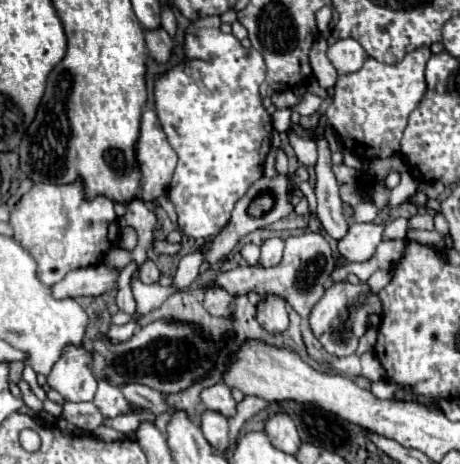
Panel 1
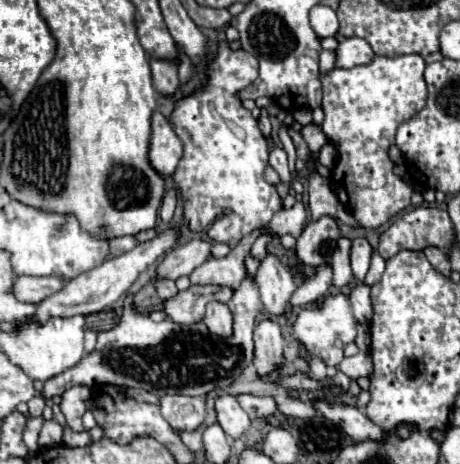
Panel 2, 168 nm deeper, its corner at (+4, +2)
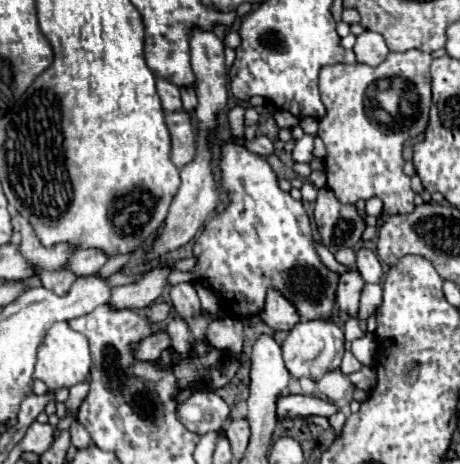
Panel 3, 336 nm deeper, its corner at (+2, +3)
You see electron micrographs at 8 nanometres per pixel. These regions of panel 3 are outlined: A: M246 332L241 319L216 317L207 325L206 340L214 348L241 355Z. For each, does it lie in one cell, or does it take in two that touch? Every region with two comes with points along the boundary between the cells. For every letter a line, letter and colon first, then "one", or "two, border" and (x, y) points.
A: one

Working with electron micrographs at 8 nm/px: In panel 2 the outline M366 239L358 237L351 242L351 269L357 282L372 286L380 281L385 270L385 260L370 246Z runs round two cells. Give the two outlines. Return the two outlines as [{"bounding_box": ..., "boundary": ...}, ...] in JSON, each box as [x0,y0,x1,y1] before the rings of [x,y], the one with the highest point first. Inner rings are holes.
[{"bounding_box":[351,237,373,282],"boundary":[[[358,237],[351,242],[351,269],[357,282],[363,282],[368,274],[373,248],[366,239]]]},{"bounding_box":[363,251,385,286],"boundary":[[[374,251],[371,258],[371,265],[368,274],[366,274],[366,278],[364,279],[363,283],[369,286],[376,284],[377,281],[380,281],[380,278],[382,278],[384,270],[385,260],[382,259],[379,253]]]}]

